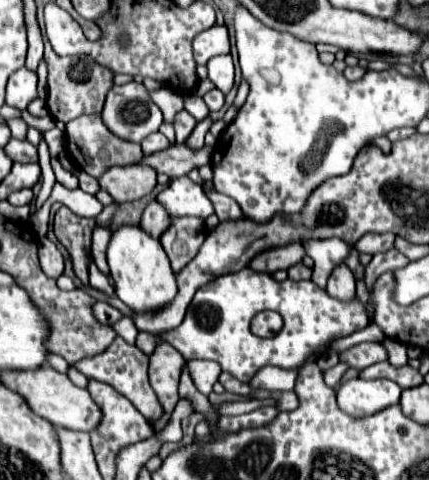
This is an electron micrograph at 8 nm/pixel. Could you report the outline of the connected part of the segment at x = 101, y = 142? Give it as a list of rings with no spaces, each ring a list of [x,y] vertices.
[[[101,113],[81,115],[73,121],[69,121],[67,129],[65,129],[65,135],[67,135],[67,153],[73,159],[73,163],[79,169],[83,169],[85,173],[89,173],[91,177],[97,177],[97,179],[101,177],[103,171],[107,171],[113,165],[135,165],[143,157],[141,145],[139,143],[129,143],[129,141],[113,135],[105,127],[105,123],[101,119]]]

